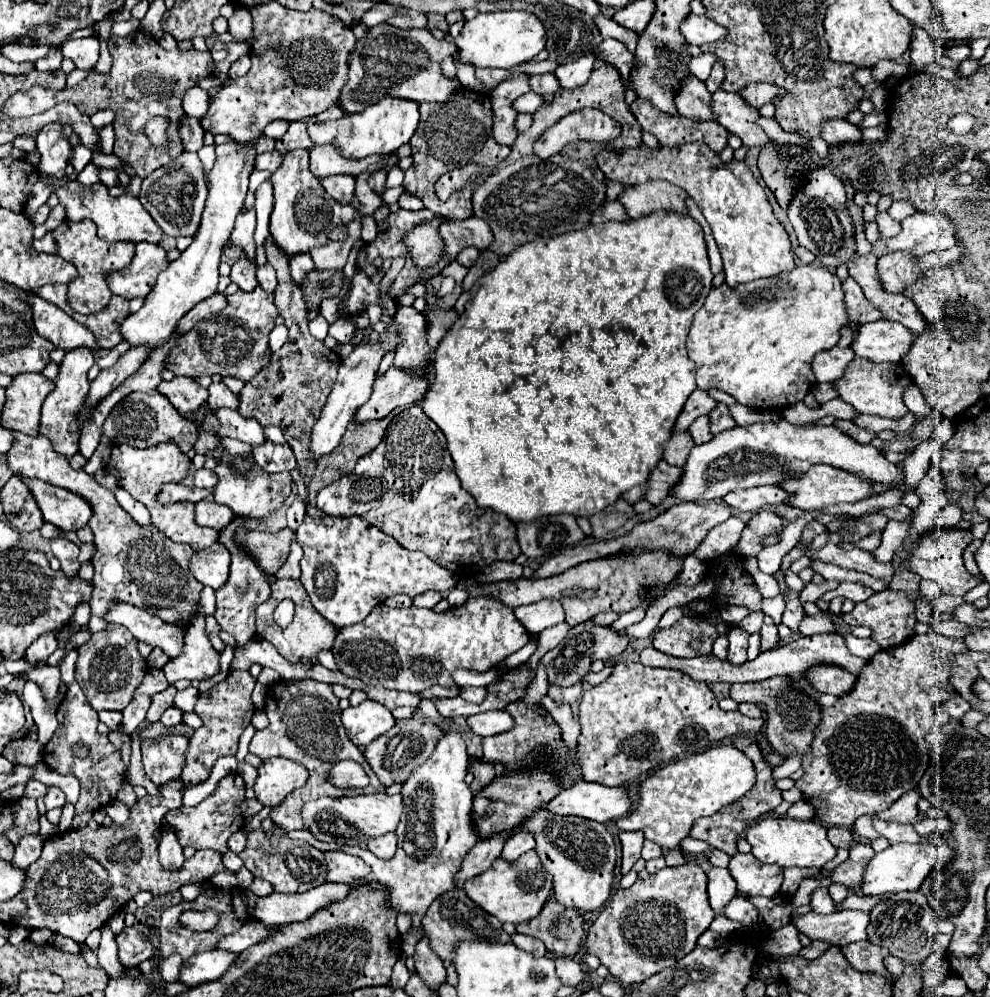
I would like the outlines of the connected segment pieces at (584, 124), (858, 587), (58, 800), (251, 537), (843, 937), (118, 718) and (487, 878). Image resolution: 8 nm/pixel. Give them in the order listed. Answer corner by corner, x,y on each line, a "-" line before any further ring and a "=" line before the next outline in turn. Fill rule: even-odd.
582,109
566,115
556,125
546,129
534,143
534,153
542,159
562,151
568,141
608,143
620,135
620,125
598,109
=
840,583
839,586
828,593
825,593
820,597
821,600
829,603
834,597
843,596
847,599
852,599
854,603
858,601
864,601
868,597
872,596
874,591
869,587
865,587
860,583
=
48,787
48,795
46,795
46,809
56,809
56,807
64,807
66,799
64,793
58,787
=
240,527
236,535
236,543
250,549
252,557
266,573
274,575
286,563
292,541
290,529
282,529
280,533
264,533
=
838,911
830,915
820,913
806,913
798,917
790,917
790,923
794,927
808,935
810,939
830,941
832,945
844,947
854,941
866,941
866,923
870,921
870,915
864,911
=
102,711
100,713
100,721
104,725
108,725
110,731
118,731
120,723
122,723
122,713
120,711
=
532,849
518,857
518,861
514,863
508,863
504,857
498,857
498,861
494,861
494,865
486,873
466,881
464,891
474,903
478,903
502,923
508,921
512,925
518,925
522,921
534,919
540,913
542,905
552,893
552,877
550,873
546,873
542,863
538,861
538,855

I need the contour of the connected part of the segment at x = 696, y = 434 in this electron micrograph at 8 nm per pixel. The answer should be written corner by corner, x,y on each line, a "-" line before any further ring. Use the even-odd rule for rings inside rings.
698,417
698,419
688,427
688,433
692,435
694,445
702,445
704,441
710,441
710,439
712,439
712,435
710,435
708,417

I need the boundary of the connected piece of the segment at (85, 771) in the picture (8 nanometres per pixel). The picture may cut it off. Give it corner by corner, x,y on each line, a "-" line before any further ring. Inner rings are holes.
70,651
60,663
62,681
68,685
68,691
56,713
60,727
54,731
52,739
44,747
44,763
56,773
62,773
62,775
72,773
80,781
80,797
76,801
76,813
84,813
84,811
100,809
116,797
118,787
124,783
126,765
122,763
120,753
114,749
108,737
96,731
98,713
90,707
80,685
74,679
76,659
78,659
78,651

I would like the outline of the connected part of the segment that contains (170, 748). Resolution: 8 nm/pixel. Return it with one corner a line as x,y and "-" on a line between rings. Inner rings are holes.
166,735
160,739
142,741
142,763
152,783
162,785
170,779
180,779
186,747
188,739
182,735

